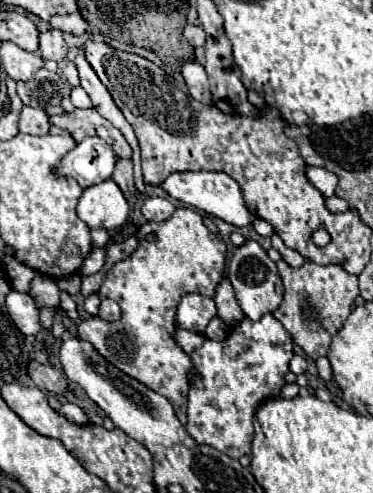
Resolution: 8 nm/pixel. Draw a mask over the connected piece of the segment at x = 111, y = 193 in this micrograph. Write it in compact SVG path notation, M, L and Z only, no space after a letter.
M113 179L91 185L83 189L83 195L77 205L77 217L85 221L91 229L115 229L127 221L129 205Z

